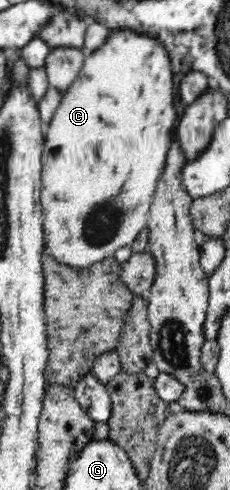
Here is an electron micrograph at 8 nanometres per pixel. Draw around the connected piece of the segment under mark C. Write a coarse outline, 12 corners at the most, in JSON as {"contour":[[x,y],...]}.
{"contour":[[110,29],[42,152],[45,246],[85,268],[147,226],[174,125],[158,37]]}

